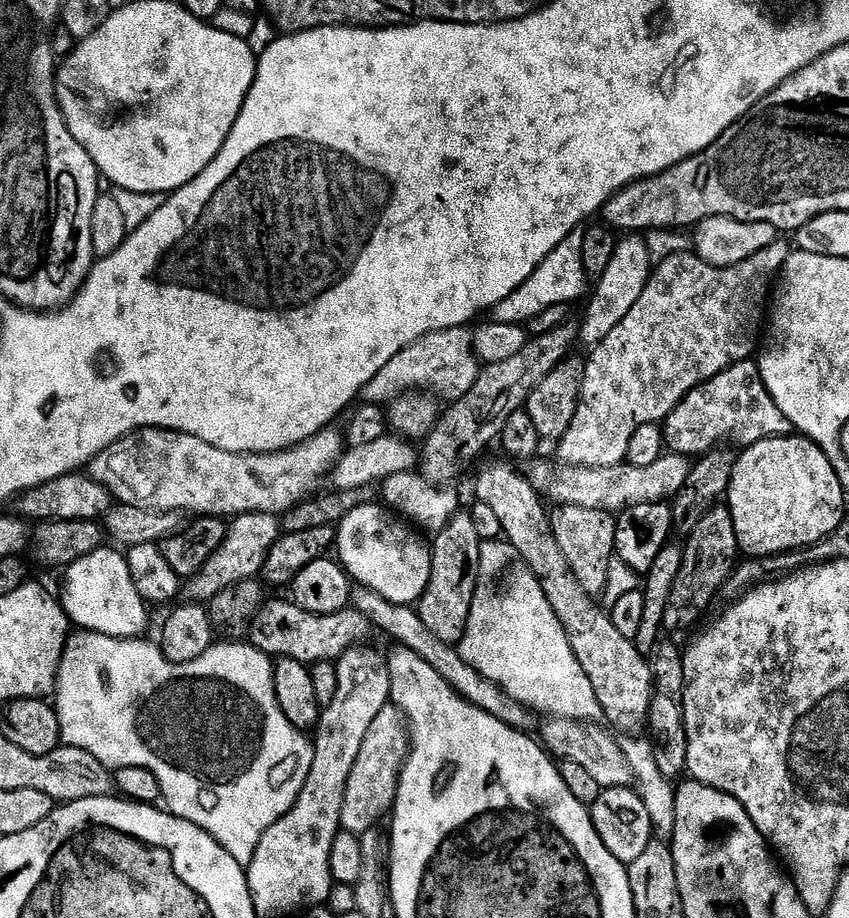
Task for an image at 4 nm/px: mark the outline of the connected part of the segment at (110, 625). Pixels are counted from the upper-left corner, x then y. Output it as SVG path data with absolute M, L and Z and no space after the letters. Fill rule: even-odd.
M101 546L86 554L86 558L78 558L69 564L63 576L64 612L77 629L117 638L136 638L143 633L140 631L148 624L149 609L138 590L134 590L134 578L130 578L128 558L123 551Z

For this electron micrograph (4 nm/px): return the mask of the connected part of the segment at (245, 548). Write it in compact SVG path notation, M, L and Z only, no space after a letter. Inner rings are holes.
M247 512L244 516L235 517L228 524L228 537L222 542L222 546L218 546L216 553L210 558L210 562L206 562L206 566L202 566L202 570L198 575L191 577L186 584L187 599L192 602L207 602L213 600L222 590L226 590L235 584L241 584L243 580L251 580L260 576L260 568L264 564L266 554L274 546L274 542L280 539L282 533L280 531L280 522L275 515L265 514L263 512Z

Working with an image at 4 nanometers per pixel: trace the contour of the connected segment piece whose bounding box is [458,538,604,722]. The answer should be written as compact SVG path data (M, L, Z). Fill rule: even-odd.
M492 538L487 543L488 552L480 552L480 576L483 579L500 580L501 588L496 584L490 585L489 588L477 587L468 625L458 645L460 657L477 674L494 682L511 700L525 709L537 708L540 712L550 712L548 714L551 717L564 720L603 721L604 711L594 694L594 686L590 686L586 670L582 670L578 658L572 652L570 642L566 638L566 630L562 622L558 622L538 578L524 565L512 544L504 542L504 556L496 556L496 547L501 541Z

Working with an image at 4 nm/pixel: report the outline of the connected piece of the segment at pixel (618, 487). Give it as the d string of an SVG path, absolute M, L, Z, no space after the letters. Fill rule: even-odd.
M661 454L650 466L634 466L627 462L616 464L612 468L582 468L575 464L561 463L560 468L551 468L548 464L531 465L530 483L537 492L543 494L556 506L575 506L578 508L601 508L604 512L619 514L634 506L643 504L662 504L679 497L680 491L686 486L686 478L692 472L693 461L679 454Z

